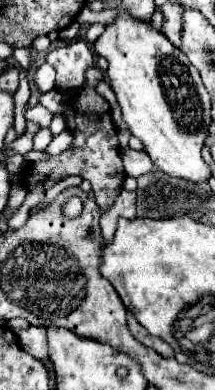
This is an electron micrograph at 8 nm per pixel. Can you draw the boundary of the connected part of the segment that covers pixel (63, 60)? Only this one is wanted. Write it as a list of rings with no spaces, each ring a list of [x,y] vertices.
[[[75,39],[71,43],[57,45],[49,51],[47,63],[57,71],[57,87],[77,89],[83,85],[85,71],[93,65],[93,51],[83,39]]]

